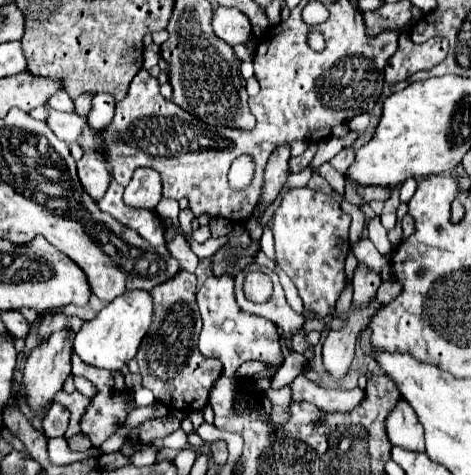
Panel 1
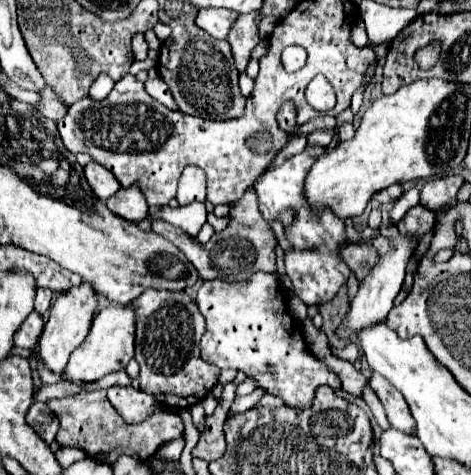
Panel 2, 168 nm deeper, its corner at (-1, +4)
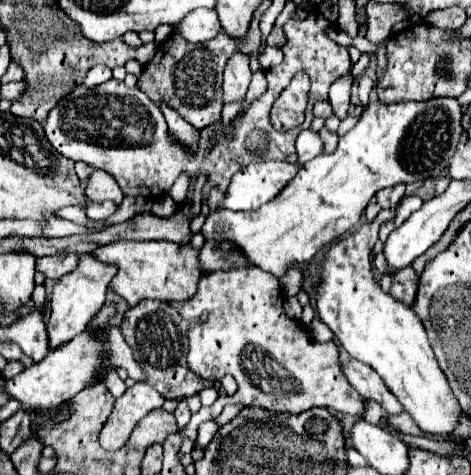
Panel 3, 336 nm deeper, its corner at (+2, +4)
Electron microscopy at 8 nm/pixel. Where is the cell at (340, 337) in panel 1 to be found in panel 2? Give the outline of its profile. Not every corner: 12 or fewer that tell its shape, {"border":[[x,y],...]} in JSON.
{"border":[[395,225],[379,233],[391,249],[361,281],[339,335],[387,317],[417,237]]}

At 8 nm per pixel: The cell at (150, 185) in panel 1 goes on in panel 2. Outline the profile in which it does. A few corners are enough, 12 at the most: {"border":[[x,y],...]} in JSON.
{"border":[[137,187],[119,189],[105,205],[127,221],[149,217]]}

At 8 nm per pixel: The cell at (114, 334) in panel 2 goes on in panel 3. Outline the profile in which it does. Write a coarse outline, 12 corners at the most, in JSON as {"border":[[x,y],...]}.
{"border":[[118,325],[84,331],[8,379],[22,409],[50,409],[104,371],[136,365]]}

